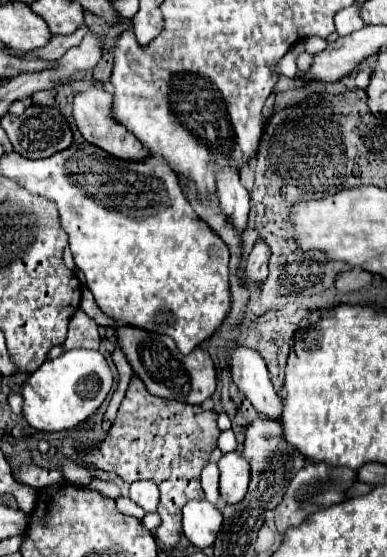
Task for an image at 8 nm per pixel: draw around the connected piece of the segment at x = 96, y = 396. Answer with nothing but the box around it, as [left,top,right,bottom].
[23,350,113,430]

